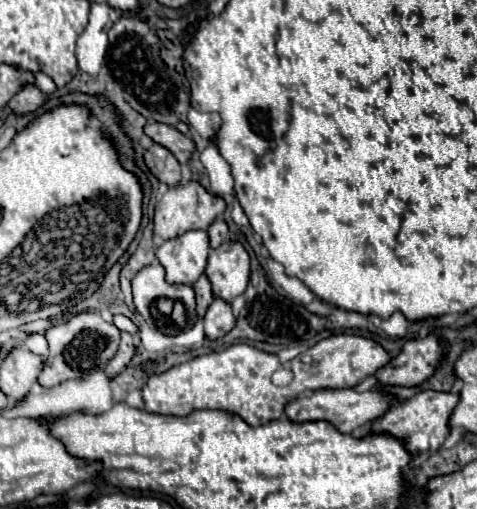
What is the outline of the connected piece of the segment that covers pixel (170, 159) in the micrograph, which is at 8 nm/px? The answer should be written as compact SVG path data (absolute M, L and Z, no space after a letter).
M153 144L151 148L145 150L143 160L145 160L147 168L151 170L151 174L159 182L163 182L167 186L177 186L179 184L179 180L181 180L179 162L167 148L163 148L159 144Z

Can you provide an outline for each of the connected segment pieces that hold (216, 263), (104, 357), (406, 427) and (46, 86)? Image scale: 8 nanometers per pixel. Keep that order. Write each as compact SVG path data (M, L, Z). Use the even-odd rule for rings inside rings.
M227 240L211 250L205 274L211 282L213 296L231 302L235 296L243 294L249 284L249 254L239 242Z
M95 312L75 314L71 320L51 326L45 336L49 342L49 356L43 364L43 372L39 374L39 384L43 388L53 388L61 382L81 378L89 370L103 370L119 346L119 330Z
M423 390L417 396L413 396L411 400L393 404L387 410L387 414L373 424L373 430L375 432L389 432L389 434L401 438L405 442L407 450L411 450L415 454L417 452L427 454L427 452L437 450L445 442L445 438L449 436L449 432L451 432L449 418L451 418L457 402L459 402L459 394L437 392L437 390Z
M38 72L34 74L35 76L35 84L36 86L44 93L44 94L52 94L56 90L56 84L54 81L45 73Z

